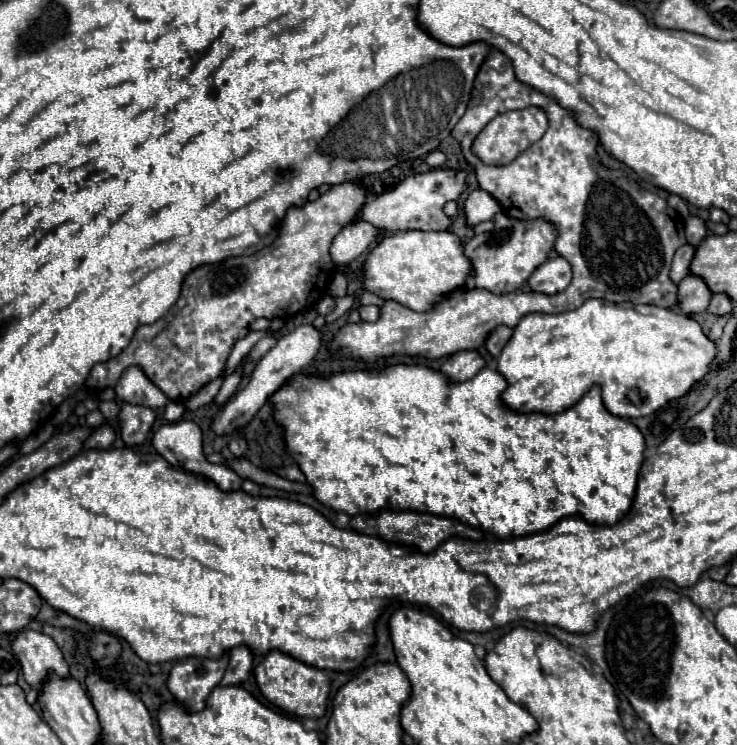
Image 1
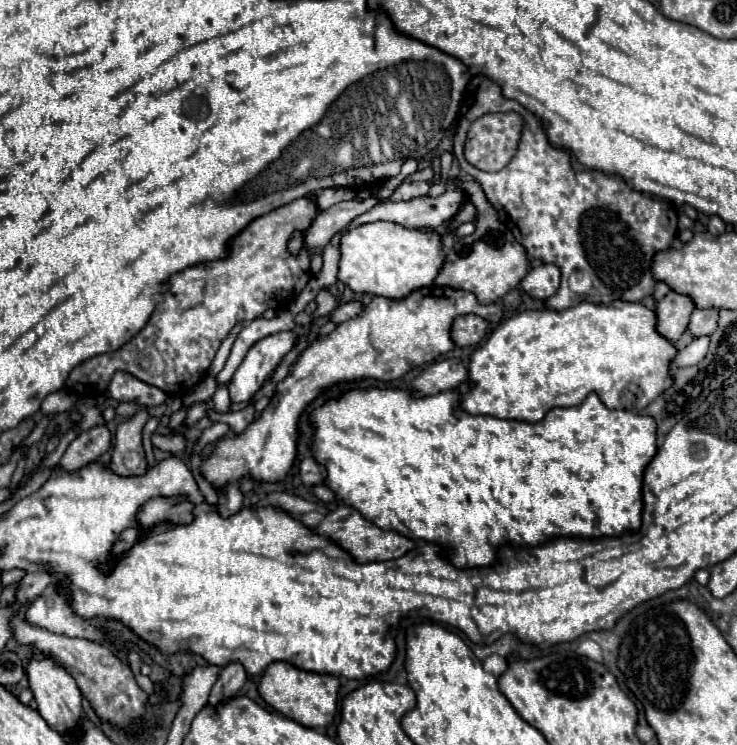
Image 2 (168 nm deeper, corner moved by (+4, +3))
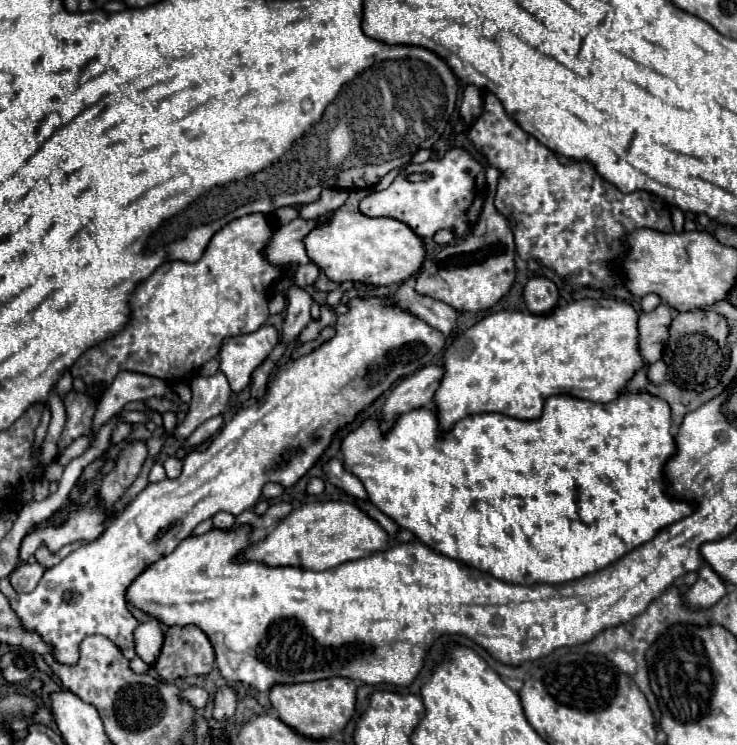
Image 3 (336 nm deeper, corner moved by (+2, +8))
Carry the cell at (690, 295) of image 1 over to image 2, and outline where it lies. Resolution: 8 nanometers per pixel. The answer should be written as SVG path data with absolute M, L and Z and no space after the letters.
M670 291L656 307L658 331L670 341L678 341L680 335L684 333L684 329L688 327L690 315L694 309L696 309L696 305L688 295Z

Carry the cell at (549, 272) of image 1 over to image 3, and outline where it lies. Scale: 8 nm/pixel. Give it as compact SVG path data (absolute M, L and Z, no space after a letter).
M532 278L524 286L524 300L532 314L550 314L558 304L558 290L548 278Z

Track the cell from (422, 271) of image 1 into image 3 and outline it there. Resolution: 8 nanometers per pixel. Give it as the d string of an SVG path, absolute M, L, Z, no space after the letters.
M351 190L348 202L334 210L328 220L308 232L304 246L308 258L334 282L346 280L372 286L392 286L410 278L424 260L422 240L404 224L392 218L370 218L359 210L359 202L370 190Z

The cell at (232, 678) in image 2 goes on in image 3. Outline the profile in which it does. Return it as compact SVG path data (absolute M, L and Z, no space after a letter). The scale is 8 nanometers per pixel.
M228 686L220 688L214 698L214 718L218 722L226 722L234 718L234 710L236 710L236 692Z

